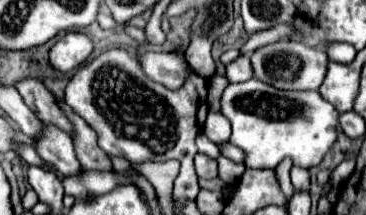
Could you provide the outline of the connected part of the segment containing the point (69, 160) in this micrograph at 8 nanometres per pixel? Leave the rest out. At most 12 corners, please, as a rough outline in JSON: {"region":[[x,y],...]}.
{"region":[[45,124],[37,152],[63,176],[79,176],[81,164],[69,134]]}

